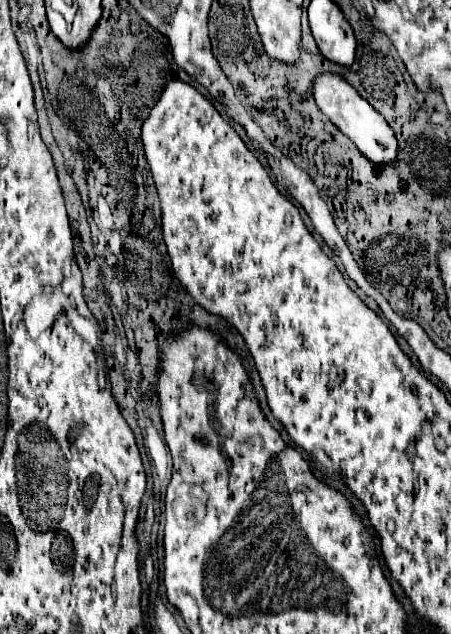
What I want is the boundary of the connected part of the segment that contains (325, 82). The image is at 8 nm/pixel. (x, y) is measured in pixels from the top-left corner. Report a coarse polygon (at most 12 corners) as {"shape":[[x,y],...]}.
{"shape":[[336,73],[312,83],[316,107],[376,165],[396,137]]}

